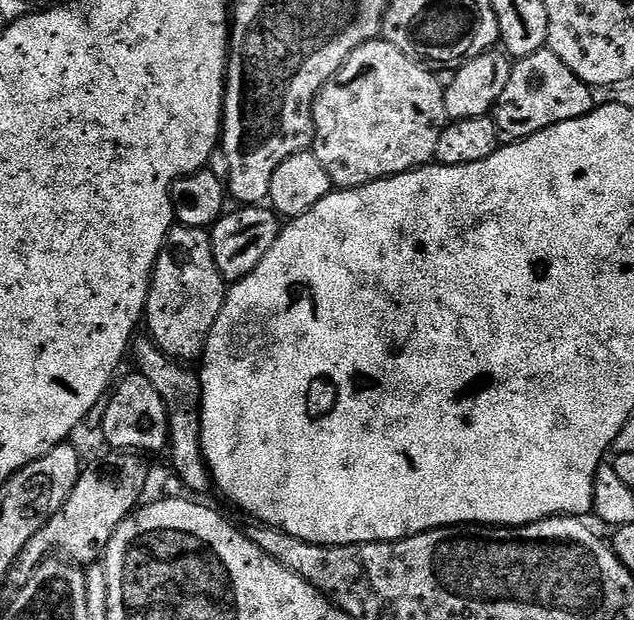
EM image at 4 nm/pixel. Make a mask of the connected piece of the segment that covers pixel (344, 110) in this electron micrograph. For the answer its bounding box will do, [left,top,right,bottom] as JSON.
[311,39,447,189]

